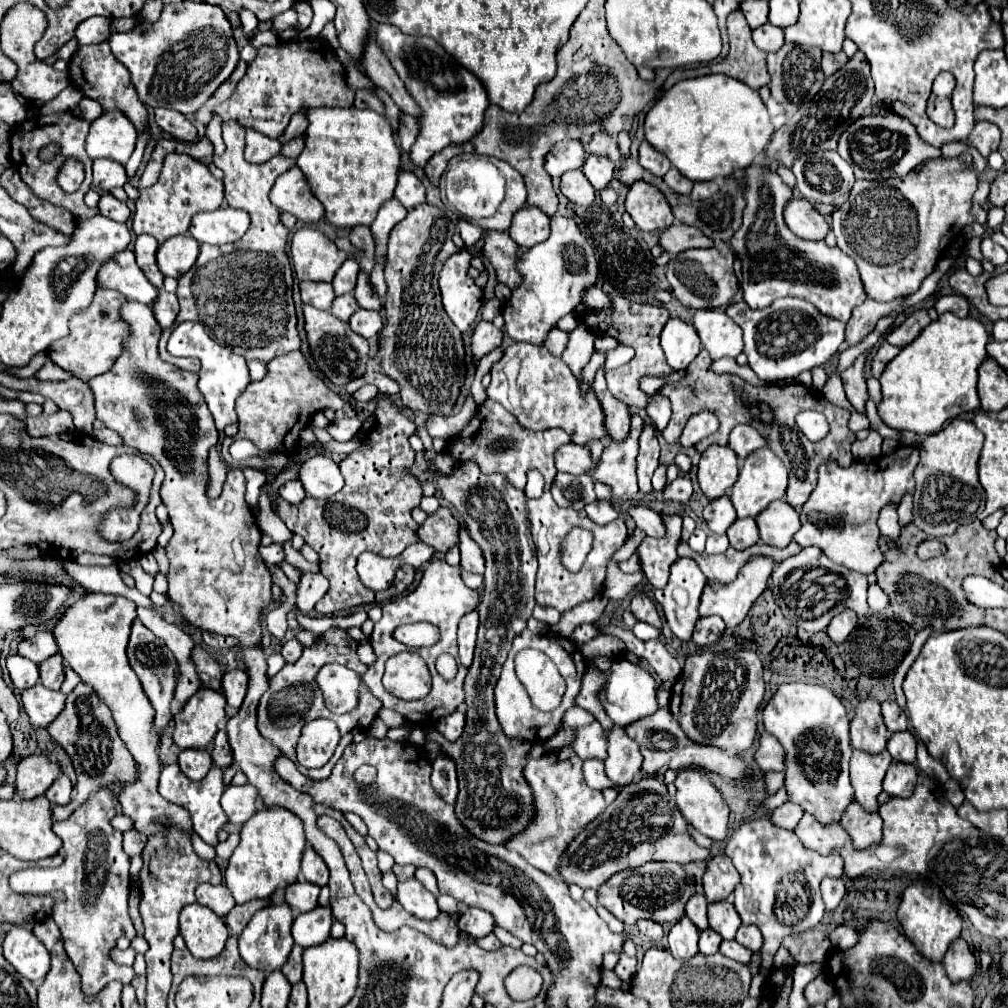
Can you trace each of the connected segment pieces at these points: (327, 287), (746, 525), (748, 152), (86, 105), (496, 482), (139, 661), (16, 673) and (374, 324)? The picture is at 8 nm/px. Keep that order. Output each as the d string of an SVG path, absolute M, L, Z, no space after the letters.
M301 282L301 300L319 310L329 310L333 304L333 286L325 282Z
M753 518L735 520L733 526L727 530L727 536L735 550L747 550L749 546L759 542L759 530Z
M724 74L681 80L669 88L645 116L645 140L665 154L673 168L693 182L727 178L745 170L765 150L773 124L755 90Z
M85 98L85 100L79 104L79 108L77 108L77 114L79 114L81 118L89 120L89 122L93 122L95 118L99 118L101 112L103 112L101 106L99 106L95 100L89 100L89 98Z
M465 460L461 468L451 474L439 478L439 488L443 492L443 498L453 504L457 514L465 520L467 530L471 538L481 546L487 568L485 568L485 594L481 596L481 602L477 606L477 612L481 616L479 624L479 636L477 636L477 648L475 648L475 660L469 668L469 674L465 678L465 730L457 742L449 742L441 738L441 734L435 730L435 726L425 726L425 740L427 742L437 742L449 758L457 764L457 778L459 778L459 796L455 804L455 812L459 820L467 826L467 830L491 844L503 844L509 836L521 832L533 816L533 796L529 790L529 784L523 778L523 766L525 766L525 756L531 750L529 742L523 740L513 740L507 738L501 730L501 724L497 722L495 716L495 698L493 698L493 688L497 684L497 678L501 674L501 666L511 650L511 642L517 634L521 634L527 628L527 620L531 618L535 598L535 574L537 574L537 558L535 558L535 546L531 540L529 532L529 521L527 519L527 496L517 490L505 476L501 474L483 474L477 466L477 462Z
M139 620L133 622L131 628L131 640L127 646L127 654L129 654L129 662L131 668L135 670L137 678L143 684L143 690L147 694L147 698L151 700L153 708L155 708L155 728L163 730L169 720L171 720L171 700L173 700L173 692L175 692L175 684L177 684L177 660L173 656L173 652L165 646L165 642L161 642L161 638L157 638L153 632L149 632Z
M19 654L7 658L7 670L9 670L9 676L11 676L13 684L17 688L21 688L21 690L35 686L37 680L39 680L39 668L37 668L37 664L25 660Z
M359 308L359 310L351 316L349 326L351 326L353 332L357 332L357 334L361 334L363 338L371 340L371 338L375 338L375 336L381 332L381 328L383 328L383 320L381 320L379 312Z

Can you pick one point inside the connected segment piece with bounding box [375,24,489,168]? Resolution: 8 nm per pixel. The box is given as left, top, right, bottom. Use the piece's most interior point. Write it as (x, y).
(454, 101)

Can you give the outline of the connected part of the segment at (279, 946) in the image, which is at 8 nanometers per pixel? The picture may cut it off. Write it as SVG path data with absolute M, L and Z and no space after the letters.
M279 904L279 906L267 906L263 910L259 910L249 924L245 926L243 934L238 938L238 949L245 960L247 966L263 970L265 974L271 974L273 970L281 968L287 958L289 952L293 948L293 938L291 938L291 924L293 924L293 914L291 908L287 904Z

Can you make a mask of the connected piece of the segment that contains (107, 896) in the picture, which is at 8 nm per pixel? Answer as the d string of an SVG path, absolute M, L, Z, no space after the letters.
M107 788L99 790L79 810L75 810L69 820L53 824L53 832L63 840L65 852L65 862L59 868L25 868L13 872L9 878L11 888L19 894L65 892L67 902L55 902L51 918L63 934L67 956L81 974L83 992L87 996L95 996L111 980L129 984L135 978L133 968L117 966L109 958L117 938L135 938L135 928L127 912L129 856L121 848L121 832L109 824L115 814L113 794Z

